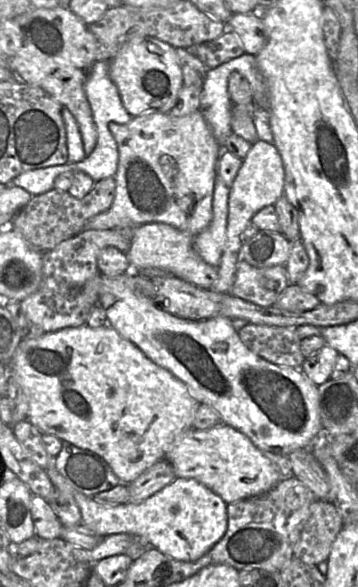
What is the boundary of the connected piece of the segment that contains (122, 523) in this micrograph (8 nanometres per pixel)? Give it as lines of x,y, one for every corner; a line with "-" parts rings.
48,466
45,471
57,490
73,495
81,512
82,523
100,537
112,534
130,534
133,537
141,538
150,547
176,560
192,562
206,554
224,536
227,530
227,504
225,501
207,486
192,478
176,477
173,482
141,503
106,506
96,502
91,496
76,491
55,466

